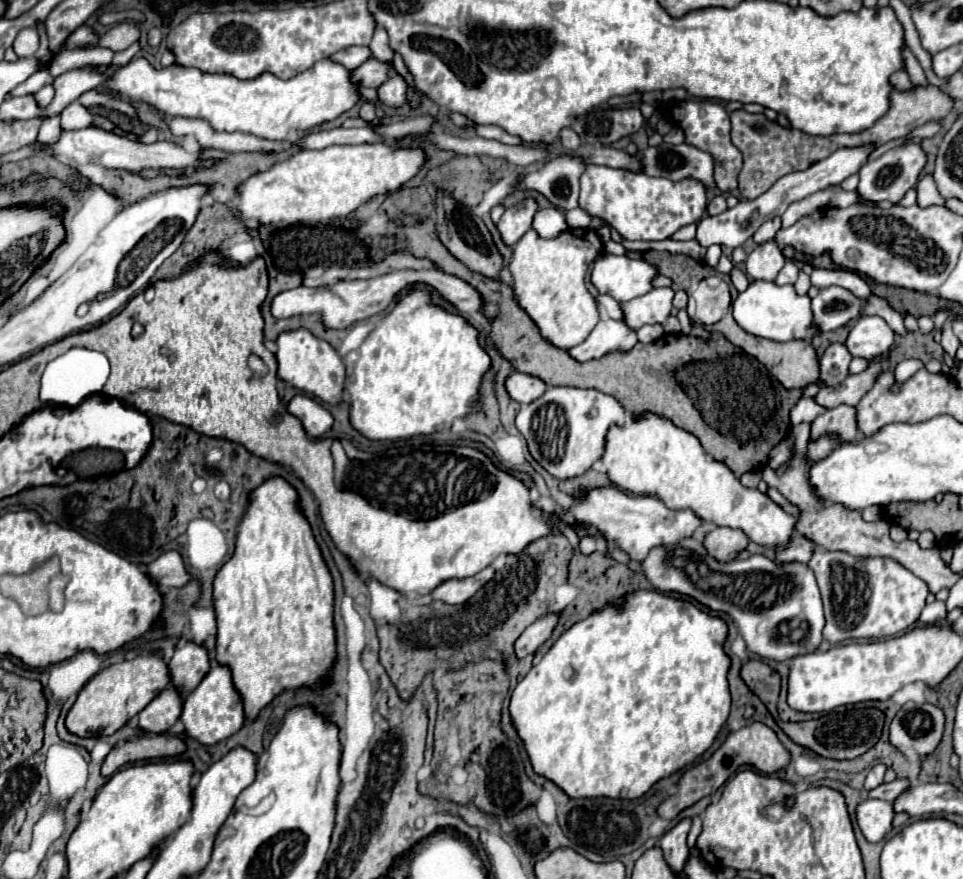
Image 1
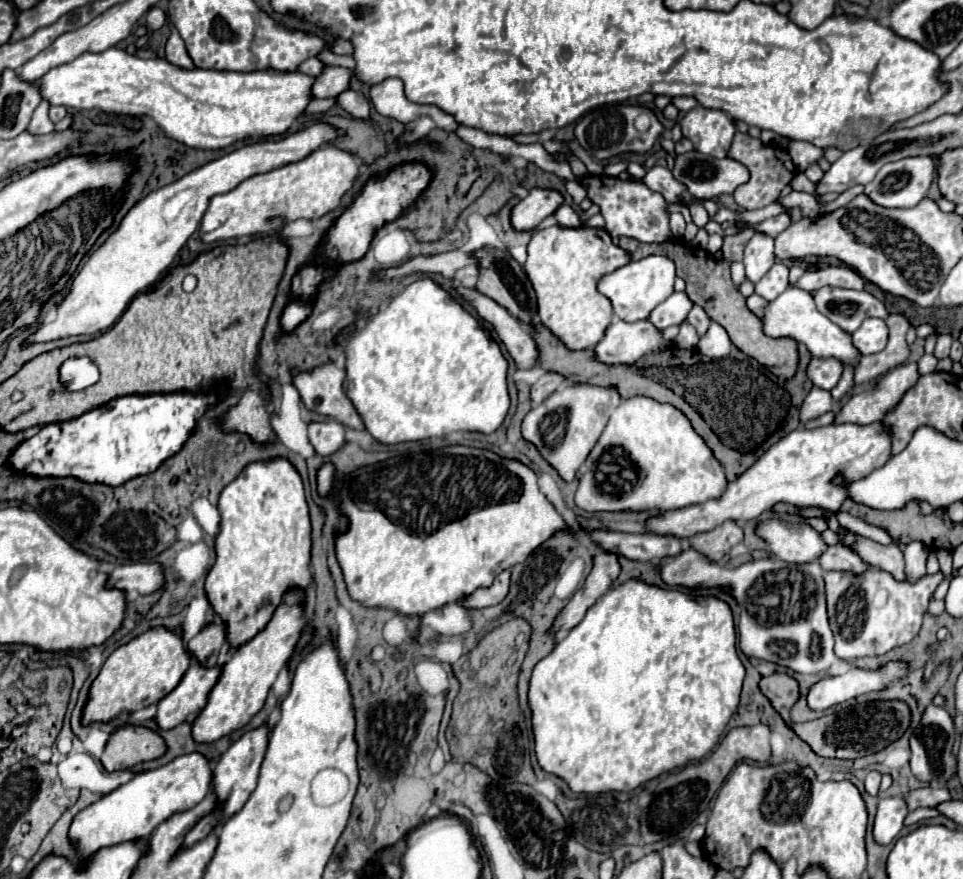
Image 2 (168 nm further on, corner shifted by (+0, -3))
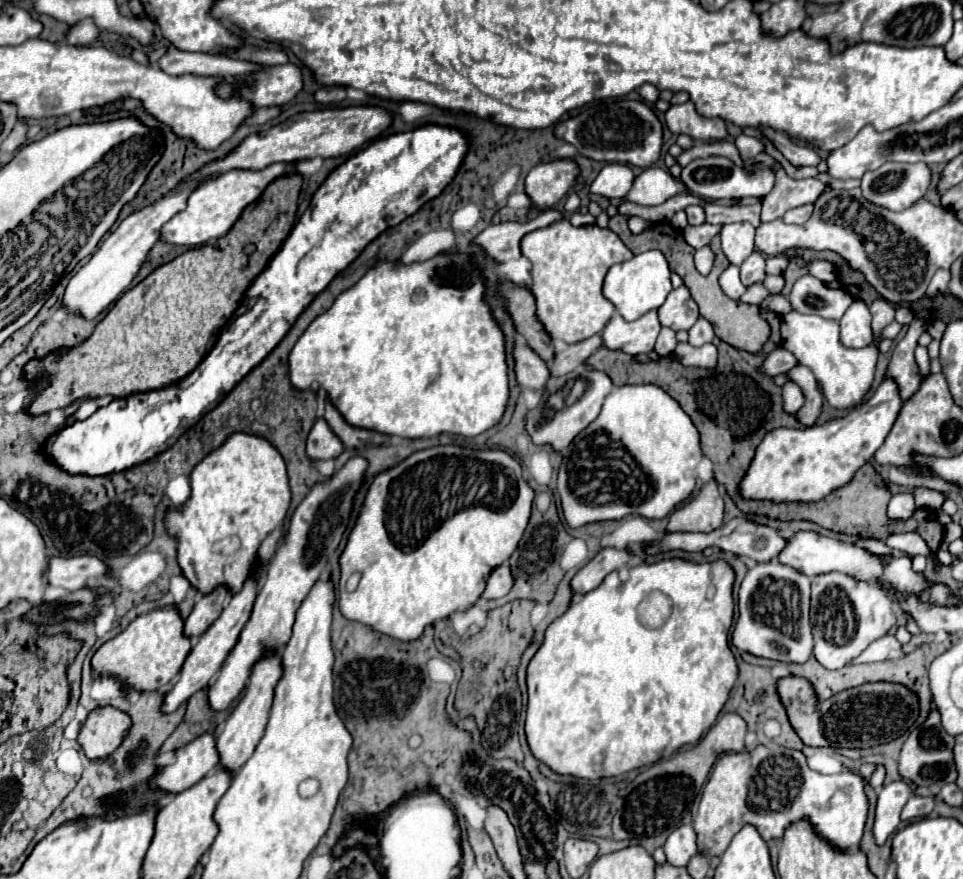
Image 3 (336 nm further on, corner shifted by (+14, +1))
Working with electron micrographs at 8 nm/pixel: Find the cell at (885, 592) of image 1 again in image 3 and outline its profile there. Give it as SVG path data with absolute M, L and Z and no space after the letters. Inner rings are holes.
M832 571L812 577L810 623L818 663L826 669L840 669L896 625L896 611L880 585Z

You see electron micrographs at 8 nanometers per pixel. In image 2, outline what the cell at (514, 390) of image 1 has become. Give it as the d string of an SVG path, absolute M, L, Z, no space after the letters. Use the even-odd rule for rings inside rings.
M546 371L546 373L532 385L532 401L534 401L534 403L542 403L542 401L548 399L564 381L566 381L564 375L556 373L556 371Z

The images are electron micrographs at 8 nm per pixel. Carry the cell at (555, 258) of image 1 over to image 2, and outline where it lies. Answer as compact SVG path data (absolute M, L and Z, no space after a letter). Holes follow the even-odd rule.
M553 216L540 222L535 231L528 245L524 269L538 297L540 321L570 349L596 347L604 339L606 327L614 315L610 299L598 291L598 281L606 271L616 271L630 263L630 253L614 245L606 229L586 225L576 229L560 227Z

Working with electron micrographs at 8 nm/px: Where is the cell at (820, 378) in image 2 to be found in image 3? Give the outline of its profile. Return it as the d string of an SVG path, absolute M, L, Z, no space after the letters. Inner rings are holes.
M778 347L776 351L772 351L762 367L764 373L768 375L780 375L780 373L788 373L790 369L794 369L798 365L798 359L784 347Z

